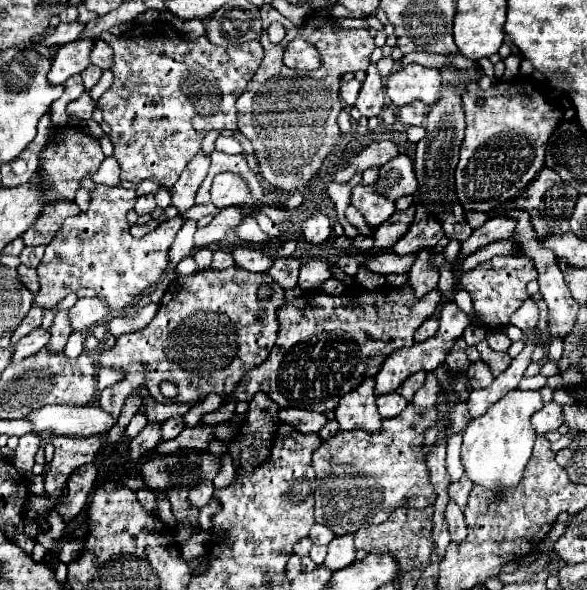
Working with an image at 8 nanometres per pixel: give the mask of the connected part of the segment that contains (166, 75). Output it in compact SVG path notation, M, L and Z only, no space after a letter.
M156 20L156 22L144 24L144 26L132 26L128 32L118 34L118 36L114 36L110 32L102 32L100 40L108 42L114 50L114 66L112 66L114 84L102 94L102 98L98 100L98 108L102 110L104 120L112 128L112 138L110 140L114 144L114 158L118 160L120 170L122 170L120 178L128 180L128 182L134 182L134 184L140 184L142 180L152 180L152 182L158 182L160 186L166 186L166 188L172 188L172 184L176 184L176 180L182 174L182 170L186 168L186 164L200 152L200 144L202 144L206 132L210 132L210 130L236 130L238 128L236 126L236 100L244 92L246 84L252 80L252 76L258 70L258 66L262 62L262 56L264 56L264 50L260 46L260 42L246 42L246 44L240 44L240 46L222 48L222 46L210 44L210 40L206 36L200 36L196 40L186 40L186 38L182 38L182 32L178 32L166 20Z

